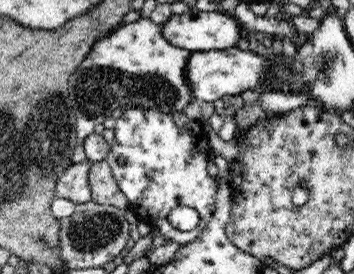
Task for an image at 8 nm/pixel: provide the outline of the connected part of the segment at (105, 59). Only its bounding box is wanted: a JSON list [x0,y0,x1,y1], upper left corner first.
[69,18,194,165]

